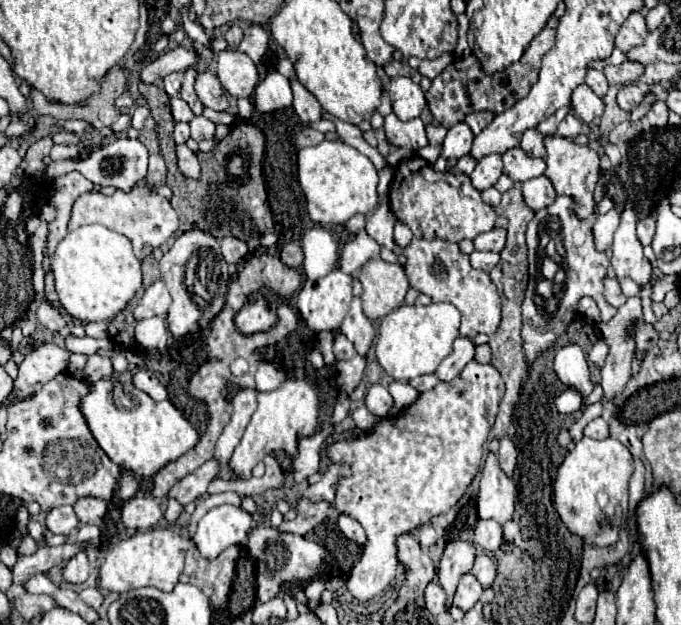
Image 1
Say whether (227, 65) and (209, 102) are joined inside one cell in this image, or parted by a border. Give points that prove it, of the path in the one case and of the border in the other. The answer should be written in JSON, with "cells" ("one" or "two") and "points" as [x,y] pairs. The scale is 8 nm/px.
{"cells":"two","points":[[213,70],[216,73],[218,80],[220,80],[220,84],[224,87],[224,90],[227,92],[227,95],[229,97]]}

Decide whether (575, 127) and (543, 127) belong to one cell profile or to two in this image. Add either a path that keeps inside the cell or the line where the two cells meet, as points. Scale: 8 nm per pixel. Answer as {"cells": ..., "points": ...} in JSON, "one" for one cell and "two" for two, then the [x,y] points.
{"cells":"two","points":[[555,135],[558,124],[571,111]]}

